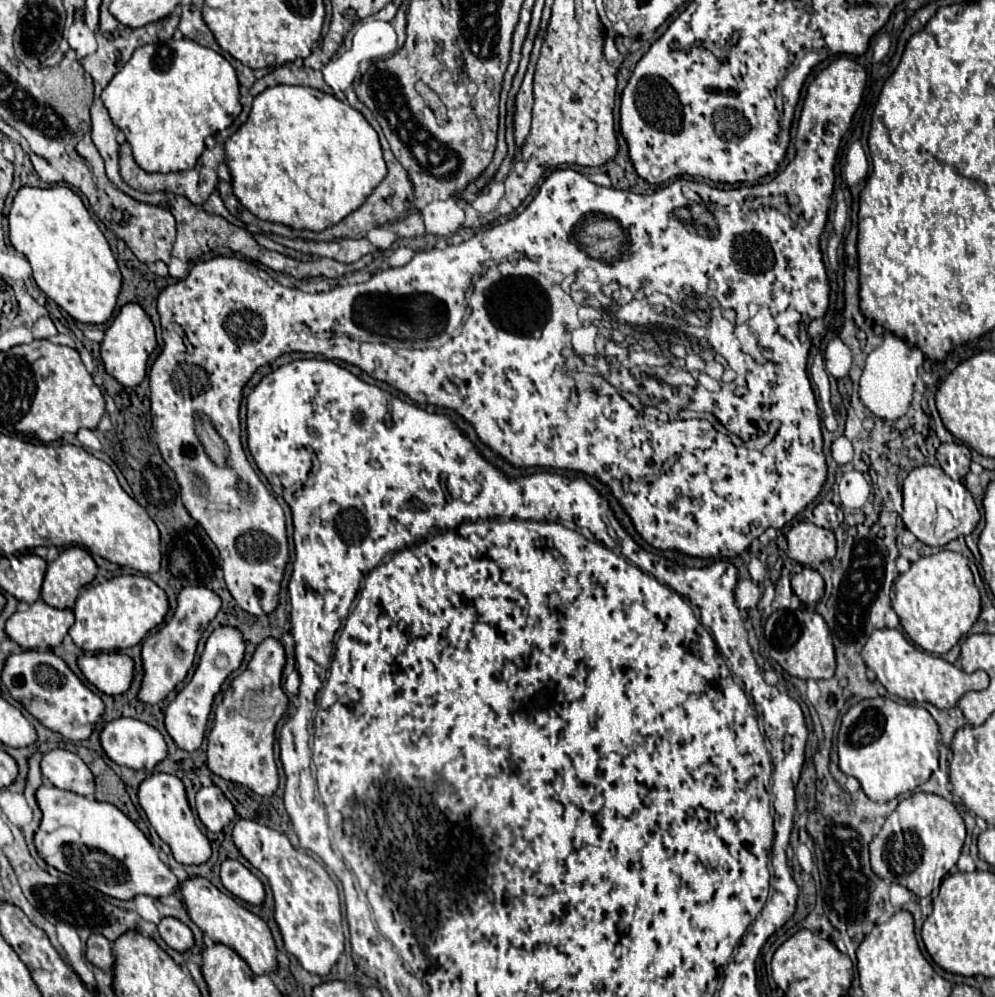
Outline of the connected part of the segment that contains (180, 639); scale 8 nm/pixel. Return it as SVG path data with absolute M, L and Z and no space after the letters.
M188 585L188 587L180 589L178 605L176 605L172 619L142 643L144 681L142 681L142 689L138 693L138 699L142 703L148 703L148 705L160 703L180 681L184 681L188 669L194 663L196 645L202 637L202 631L216 617L220 607L222 607L220 597L214 591L210 591L208 587Z

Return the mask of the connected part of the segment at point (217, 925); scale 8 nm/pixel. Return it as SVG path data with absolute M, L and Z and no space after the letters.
M190 877L190 879L182 881L180 883L180 893L182 893L184 905L188 907L190 919L202 929L202 933L206 937L210 937L210 941L222 943L222 945L234 949L250 965L254 975L268 975L268 973L278 969L276 943L274 943L274 937L272 937L266 921L262 921L258 915L244 909L232 897L218 891L204 877Z

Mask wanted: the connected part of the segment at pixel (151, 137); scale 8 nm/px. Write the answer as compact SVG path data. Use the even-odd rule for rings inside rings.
M168 39L138 47L130 61L112 77L102 91L102 103L110 113L110 119L124 131L126 141L136 155L136 163L144 171L186 171L196 163L204 151L204 139L218 131L224 131L240 115L240 91L234 67L216 51L202 47L190 39Z

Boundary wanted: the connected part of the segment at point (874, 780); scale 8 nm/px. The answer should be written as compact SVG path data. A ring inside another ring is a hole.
M888 697L864 699L848 709L838 733L838 767L860 781L864 793L886 803L918 789L938 769L940 731L932 715L918 705L898 703Z

